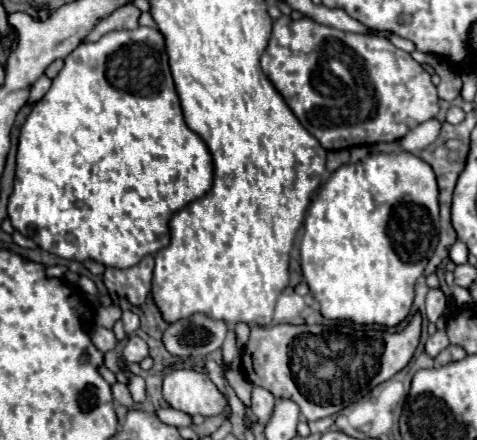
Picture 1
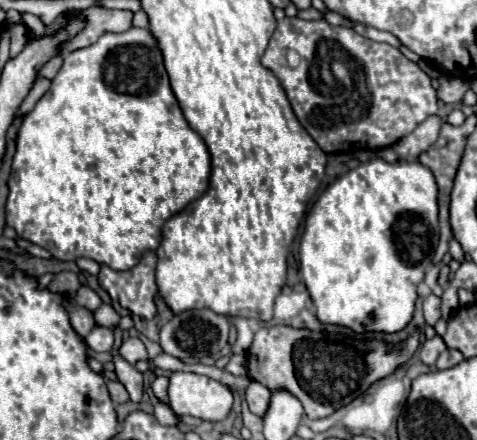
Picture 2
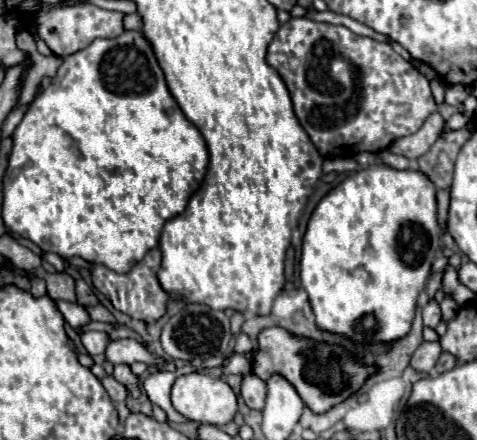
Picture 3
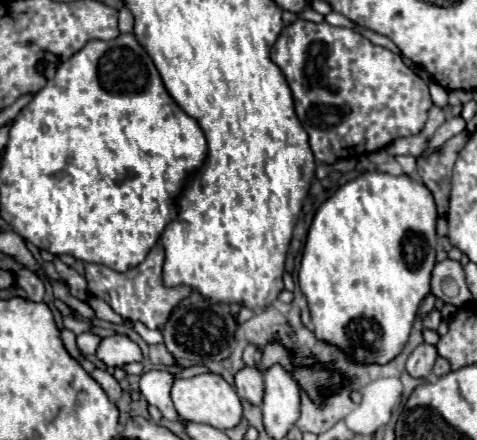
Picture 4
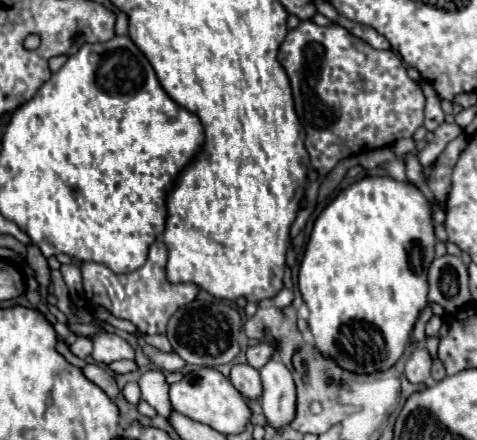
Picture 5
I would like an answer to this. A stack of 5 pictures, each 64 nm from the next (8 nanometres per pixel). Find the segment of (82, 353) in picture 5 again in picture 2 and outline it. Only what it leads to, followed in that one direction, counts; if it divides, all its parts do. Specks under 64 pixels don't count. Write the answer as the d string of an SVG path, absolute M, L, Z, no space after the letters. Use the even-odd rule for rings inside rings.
M96 326L84 340L92 352L110 352L112 344L114 344L114 334L110 328Z

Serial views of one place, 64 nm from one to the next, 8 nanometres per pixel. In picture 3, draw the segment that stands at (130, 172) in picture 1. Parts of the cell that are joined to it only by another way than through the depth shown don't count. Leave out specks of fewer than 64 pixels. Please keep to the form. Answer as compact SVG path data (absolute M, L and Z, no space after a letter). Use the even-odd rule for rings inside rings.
M136 30L124 32L122 36L110 38L110 40L98 38L84 50L78 50L76 54L70 54L68 58L64 58L62 66L58 68L50 86L36 94L36 98L28 106L22 122L16 126L16 130L12 134L12 152L8 158L8 168L2 178L2 192L4 192L2 218L10 232L14 232L22 238L28 238L30 242L34 242L36 246L40 246L46 252L56 252L62 258L80 256L86 262L104 264L114 272L128 272L136 262L140 262L146 256L148 250L158 246L158 238L166 224L166 218L174 218L180 212L184 212L184 208L188 204L188 196L192 196L192 192L200 186L200 180L204 178L206 166L208 166L206 142L204 142L200 130L184 116L184 112L172 98L148 40Z

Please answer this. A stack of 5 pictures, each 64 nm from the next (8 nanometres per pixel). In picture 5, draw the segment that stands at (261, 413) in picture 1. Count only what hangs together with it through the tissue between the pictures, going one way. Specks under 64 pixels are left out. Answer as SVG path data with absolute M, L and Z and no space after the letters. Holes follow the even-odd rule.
M234 364L230 372L230 382L244 398L260 398L262 394L260 374L250 364Z

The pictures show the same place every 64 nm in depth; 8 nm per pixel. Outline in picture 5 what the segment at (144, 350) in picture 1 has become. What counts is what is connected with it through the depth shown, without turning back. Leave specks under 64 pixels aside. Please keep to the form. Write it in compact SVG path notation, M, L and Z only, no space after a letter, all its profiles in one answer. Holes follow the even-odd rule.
M100 332L100 334L92 334L88 338L92 340L92 346L94 346L92 358L98 364L110 364L110 362L120 360L120 358L134 360L132 346L114 332Z

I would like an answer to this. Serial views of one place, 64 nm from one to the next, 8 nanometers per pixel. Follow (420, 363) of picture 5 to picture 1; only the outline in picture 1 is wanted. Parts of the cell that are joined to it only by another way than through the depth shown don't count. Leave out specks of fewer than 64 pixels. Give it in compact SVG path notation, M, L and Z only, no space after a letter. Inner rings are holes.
M438 330L434 336L430 336L424 344L424 350L430 358L436 358L444 348L448 348L448 338L446 338L446 332L444 330Z

